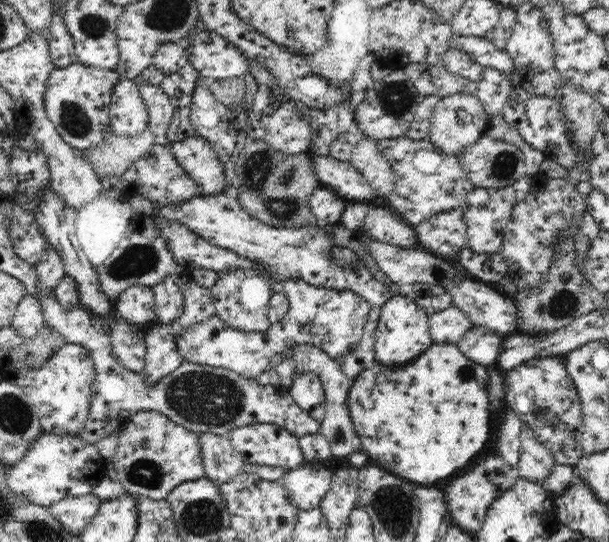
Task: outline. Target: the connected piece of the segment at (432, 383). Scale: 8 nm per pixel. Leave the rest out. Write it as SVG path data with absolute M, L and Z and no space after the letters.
M433 342L426 351L422 352L420 357L406 363L404 367L387 367L382 363L376 361L372 367L360 371L360 375L353 379L352 389L348 393L348 410L350 418L352 418L352 428L359 438L361 448L369 457L369 462L378 465L380 468L385 469L391 474L395 474L404 480L408 480L415 485L438 485L438 481L444 481L452 475L456 475L456 471L462 471L464 467L468 467L468 463L472 463L472 459L476 459L480 453L478 451L484 451L486 445L490 443L492 439L492 413L490 413L490 405L488 405L488 395L486 395L486 379L488 375L498 375L494 373L495 368L482 366L476 361L472 361L466 356L462 355L460 348L456 344L449 344L444 342Z

